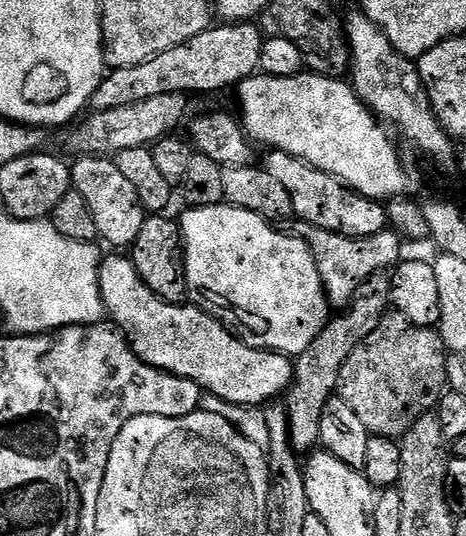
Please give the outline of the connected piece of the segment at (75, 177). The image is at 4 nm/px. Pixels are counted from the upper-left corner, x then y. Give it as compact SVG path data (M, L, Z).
M84 155L79 160L77 165L71 166L72 189L81 193L92 209L97 234L101 238L105 237L112 245L135 245L146 216L146 210L138 199L138 191L134 191L134 187L118 171L115 160L104 155Z

